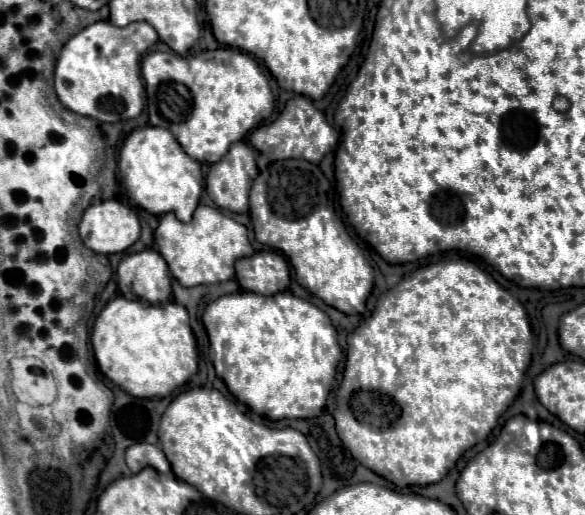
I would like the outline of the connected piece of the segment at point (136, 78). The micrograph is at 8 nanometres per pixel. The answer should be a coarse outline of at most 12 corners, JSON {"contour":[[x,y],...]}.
{"contour":[[97,21],[73,35],[55,91],[73,113],[137,117],[145,23]]}

